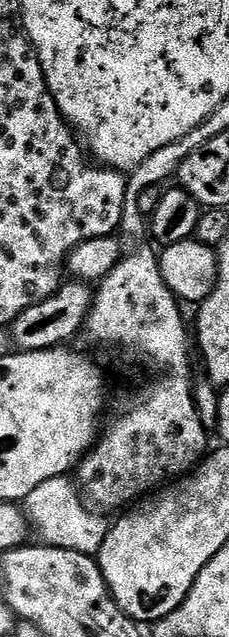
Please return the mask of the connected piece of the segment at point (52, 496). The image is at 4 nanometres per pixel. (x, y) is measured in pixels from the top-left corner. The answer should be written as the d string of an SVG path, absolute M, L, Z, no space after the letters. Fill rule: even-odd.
M65 475L37 485L37 489L33 489L25 501L25 510L30 522L39 526L39 535L43 538L40 540L49 547L60 547L95 557L109 530L108 520L103 520L104 516L98 510L88 506L76 480Z

